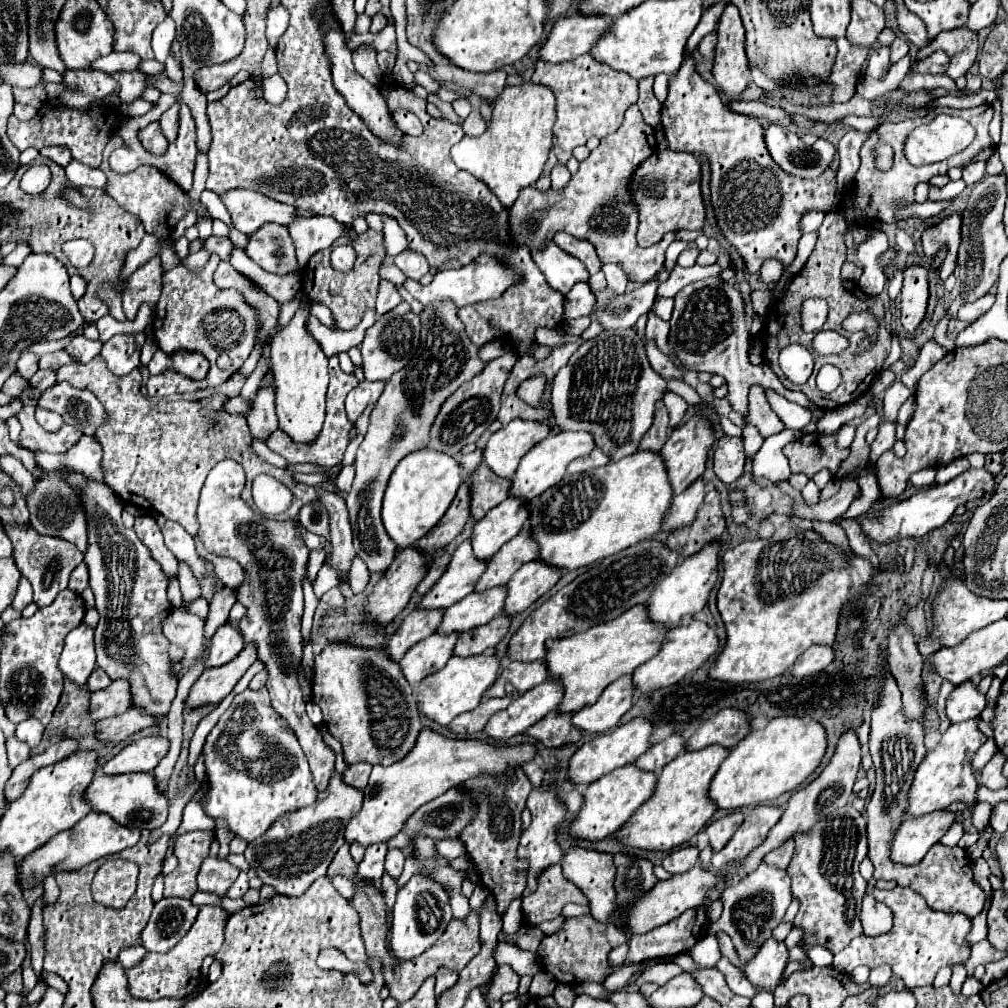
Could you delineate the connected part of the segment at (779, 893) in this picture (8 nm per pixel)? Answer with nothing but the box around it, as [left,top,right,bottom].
[709,861,791,965]

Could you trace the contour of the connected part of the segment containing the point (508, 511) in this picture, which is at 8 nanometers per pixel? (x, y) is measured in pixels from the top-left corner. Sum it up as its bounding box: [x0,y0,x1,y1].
[471,497,527,561]

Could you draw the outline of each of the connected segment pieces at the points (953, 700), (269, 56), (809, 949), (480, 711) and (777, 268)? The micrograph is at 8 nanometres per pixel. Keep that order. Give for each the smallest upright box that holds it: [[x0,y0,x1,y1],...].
[[947,681,987,723],[261,47,277,77],[803,945,833,967],[447,697,509,735],[761,259,783,283]]

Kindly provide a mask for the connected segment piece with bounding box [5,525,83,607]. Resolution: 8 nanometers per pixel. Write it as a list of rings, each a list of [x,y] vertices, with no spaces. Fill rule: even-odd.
[[[7,525],[5,531],[7,531],[7,535],[9,535],[11,543],[13,543],[15,565],[21,571],[21,575],[25,575],[29,579],[29,583],[33,587],[33,601],[39,607],[51,605],[53,599],[57,597],[57,593],[67,589],[69,575],[83,561],[83,555],[79,553],[79,549],[75,549],[75,545],[71,545],[71,543],[63,541],[63,539],[57,539],[57,537],[39,535],[31,527]]]

